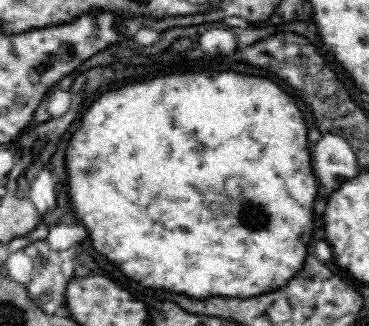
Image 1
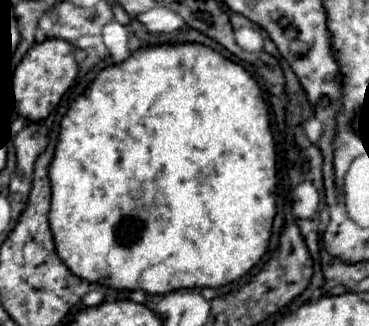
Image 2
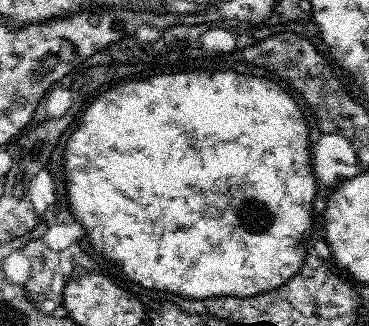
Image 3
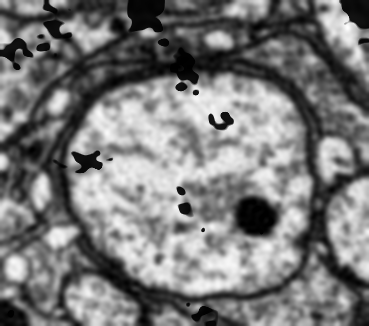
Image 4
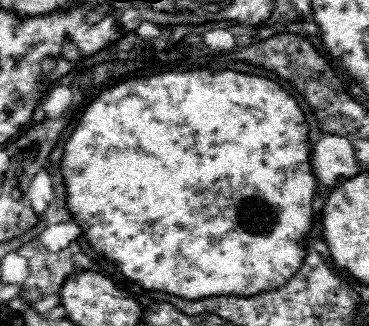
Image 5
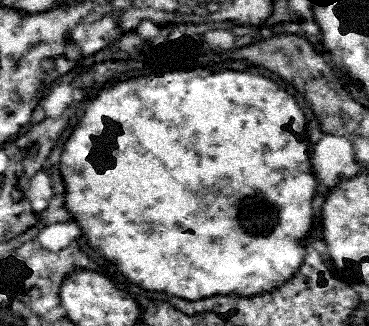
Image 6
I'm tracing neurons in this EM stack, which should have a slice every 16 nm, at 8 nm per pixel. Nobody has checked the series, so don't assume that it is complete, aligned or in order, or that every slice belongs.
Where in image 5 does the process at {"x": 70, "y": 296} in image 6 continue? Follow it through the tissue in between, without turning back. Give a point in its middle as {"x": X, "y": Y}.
{"x": 93, "y": 301}

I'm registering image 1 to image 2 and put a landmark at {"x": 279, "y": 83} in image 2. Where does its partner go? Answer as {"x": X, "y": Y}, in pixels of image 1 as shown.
{"x": 102, "y": 71}

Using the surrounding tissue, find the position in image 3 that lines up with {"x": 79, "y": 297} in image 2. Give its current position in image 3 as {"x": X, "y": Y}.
{"x": 322, "y": 264}

